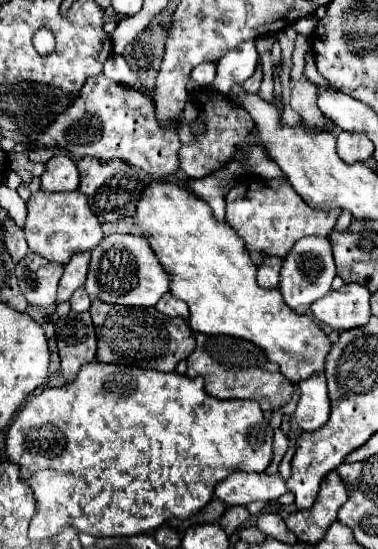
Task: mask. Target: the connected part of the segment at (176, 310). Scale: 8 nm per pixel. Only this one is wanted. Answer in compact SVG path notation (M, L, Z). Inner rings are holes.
M165 293L165 295L159 299L159 303L157 303L155 307L157 307L157 311L165 313L167 317L183 317L185 321L189 319L187 303L183 303L183 301L175 299L171 293Z

